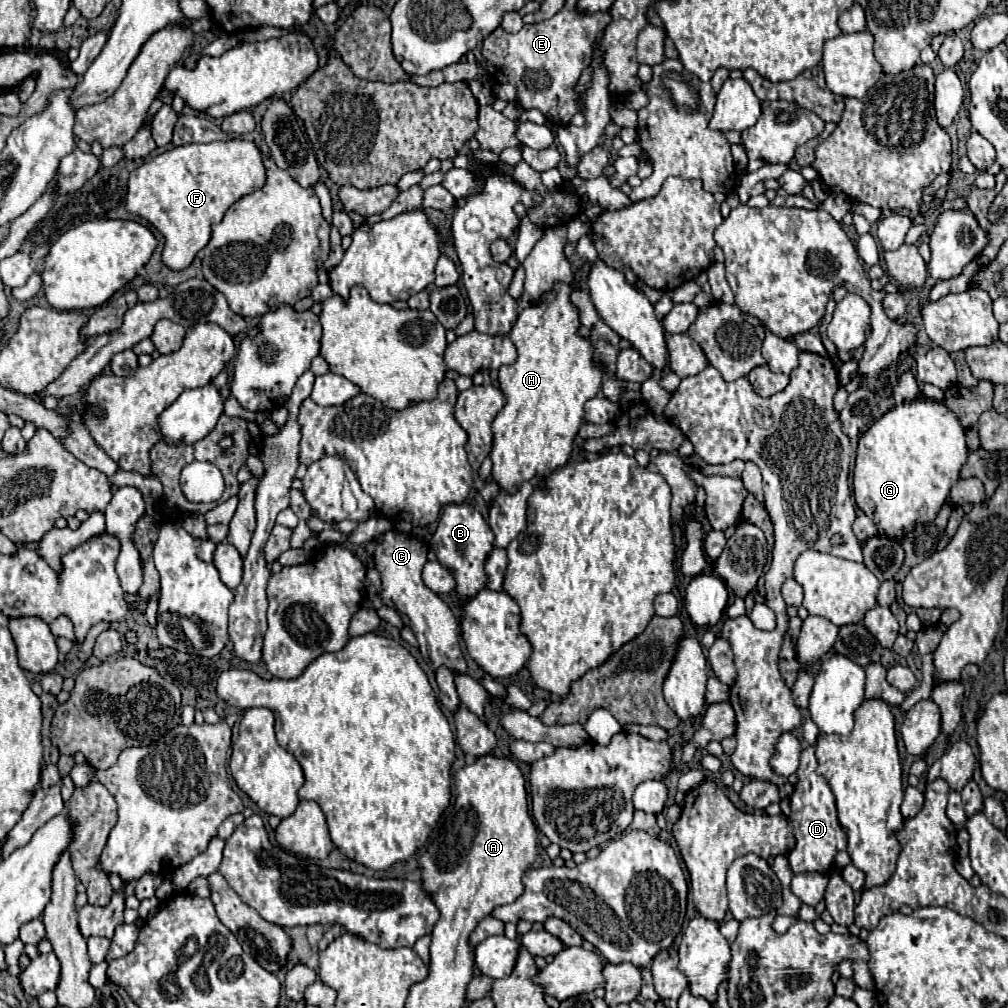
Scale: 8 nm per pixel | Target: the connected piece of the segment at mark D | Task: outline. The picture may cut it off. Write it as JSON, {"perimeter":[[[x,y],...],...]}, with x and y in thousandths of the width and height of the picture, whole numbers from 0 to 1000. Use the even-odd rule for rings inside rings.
{"perimeter":[[[802,740],[796,744],[794,750],[794,762],[792,762],[792,778],[788,780],[788,788],[784,790],[784,817],[788,819],[788,829],[790,829],[790,839],[782,849],[782,855],[786,859],[788,867],[796,865],[821,865],[829,857],[829,847],[833,843],[839,843],[839,827],[831,815],[829,810],[829,798],[827,798],[827,788],[815,768],[810,766],[812,754],[808,750],[808,740]]]}

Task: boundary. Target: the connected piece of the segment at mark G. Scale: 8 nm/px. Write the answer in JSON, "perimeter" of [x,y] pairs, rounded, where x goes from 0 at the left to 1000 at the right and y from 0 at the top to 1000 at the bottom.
{"perimeter":[[[921,395],[899,397],[897,401],[881,407],[871,415],[853,435],[849,446],[847,462],[847,494],[851,504],[869,518],[881,534],[895,534],[911,518],[925,518],[942,490],[944,480],[950,476],[950,468],[960,454],[956,425],[952,423],[950,413],[940,407],[935,399],[925,399]]]}

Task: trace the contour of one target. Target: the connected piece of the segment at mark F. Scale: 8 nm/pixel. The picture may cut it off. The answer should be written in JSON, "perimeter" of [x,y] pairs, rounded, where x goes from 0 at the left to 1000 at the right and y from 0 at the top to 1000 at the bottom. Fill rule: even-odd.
{"perimeter":[[[228,137],[222,141],[210,141],[210,143],[187,143],[187,145],[169,147],[163,153],[157,153],[149,161],[143,161],[141,165],[129,171],[125,206],[131,212],[145,216],[149,222],[153,222],[163,232],[165,236],[165,244],[161,250],[163,262],[171,268],[183,268],[190,262],[192,254],[206,242],[208,224],[218,220],[222,210],[236,196],[258,188],[262,183],[264,183],[262,157],[252,139]]]}

